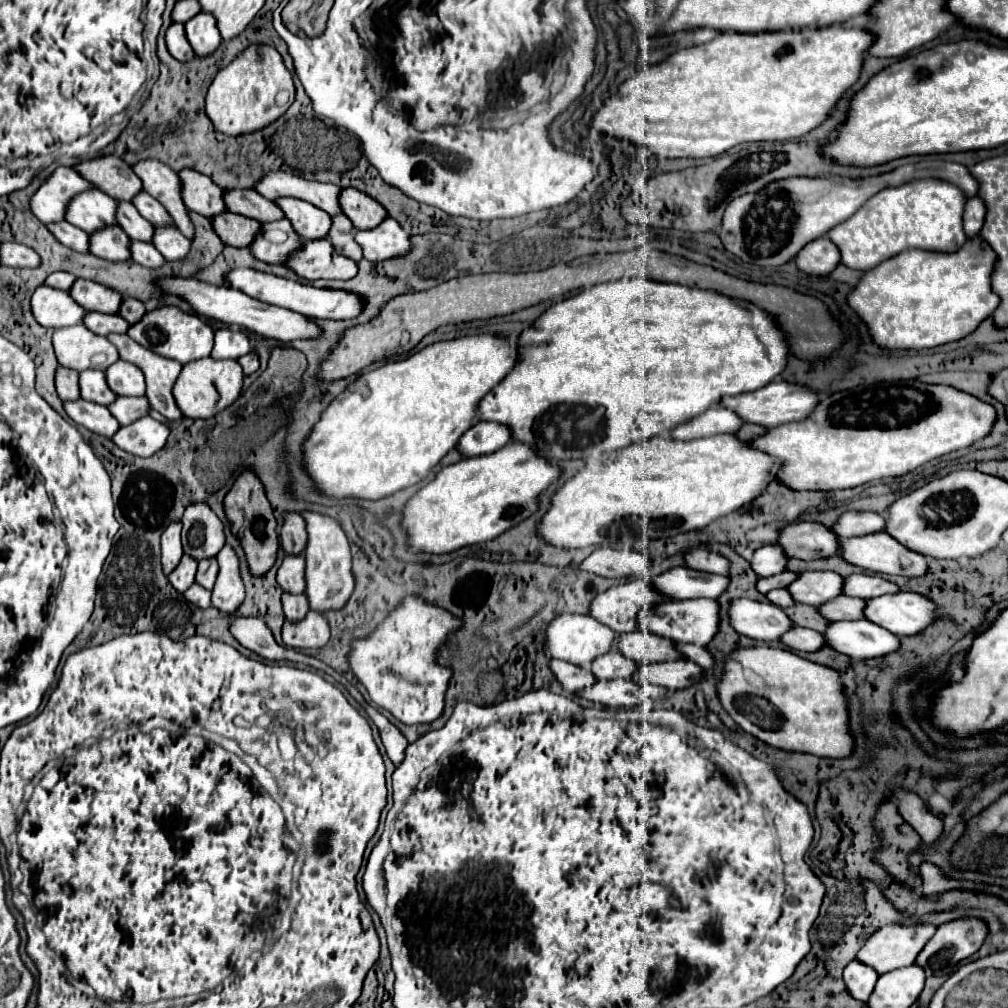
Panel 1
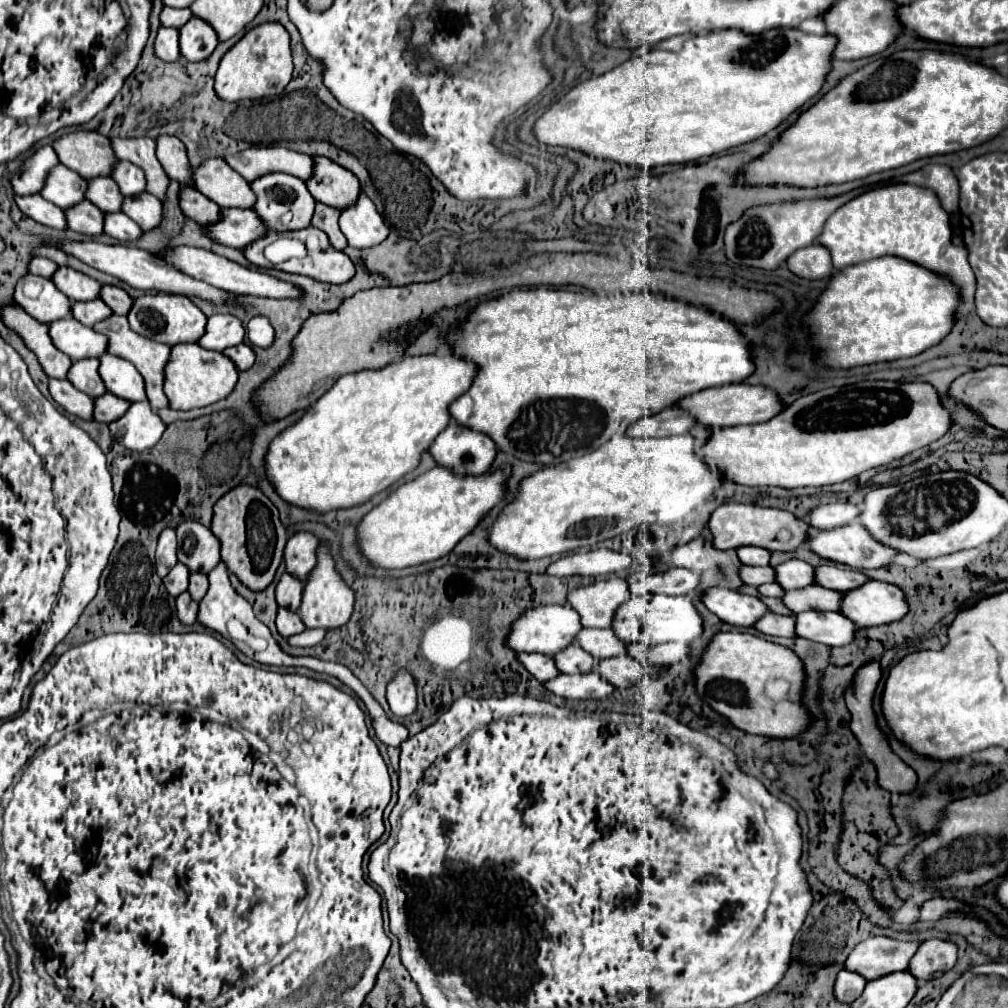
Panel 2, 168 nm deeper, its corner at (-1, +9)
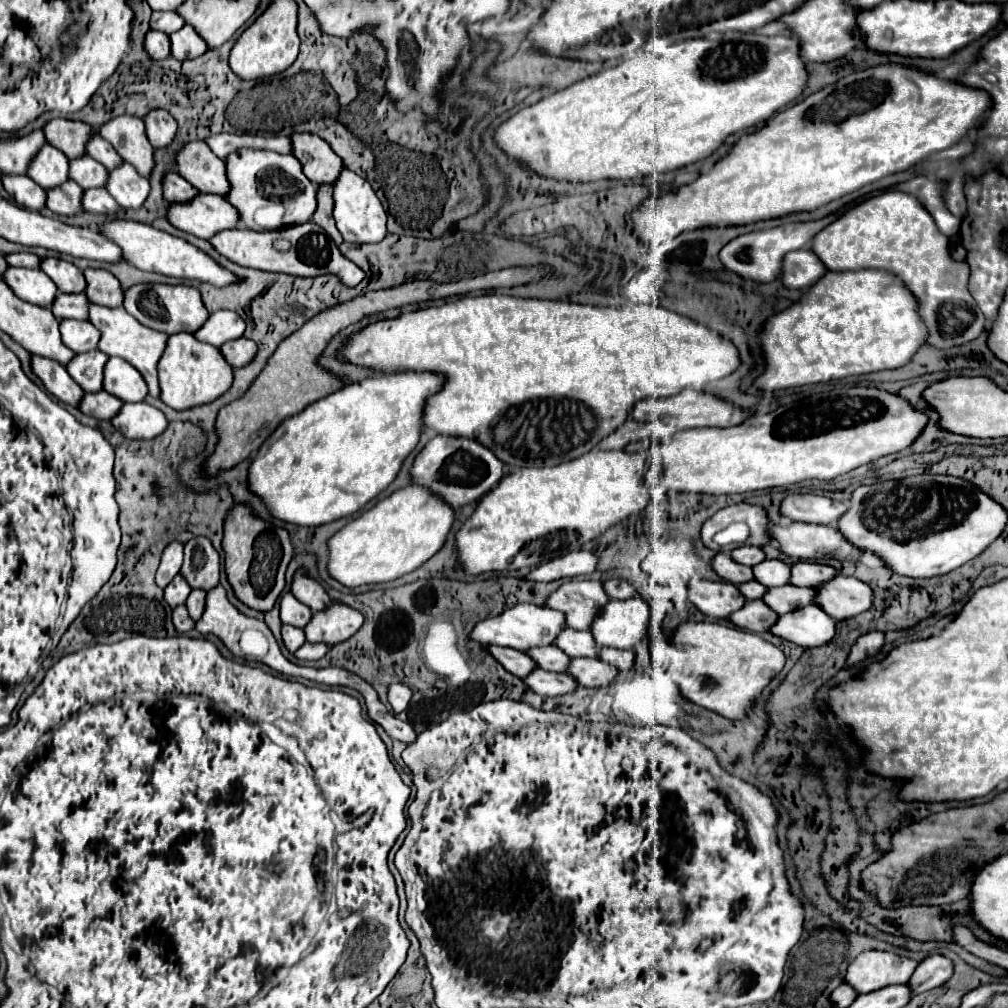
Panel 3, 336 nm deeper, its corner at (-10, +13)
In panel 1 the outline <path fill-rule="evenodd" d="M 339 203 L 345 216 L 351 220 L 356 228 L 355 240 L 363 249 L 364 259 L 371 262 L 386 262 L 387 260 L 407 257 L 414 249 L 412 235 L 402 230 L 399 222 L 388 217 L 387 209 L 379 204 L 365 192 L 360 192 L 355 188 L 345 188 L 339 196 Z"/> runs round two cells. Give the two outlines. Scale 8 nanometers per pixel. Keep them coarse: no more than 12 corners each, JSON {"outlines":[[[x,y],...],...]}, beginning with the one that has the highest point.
{"outlines":[[[355,188],[339,203],[356,231],[388,217],[383,205]],[[391,217],[374,230],[356,231],[364,259],[407,257],[412,235]]]}

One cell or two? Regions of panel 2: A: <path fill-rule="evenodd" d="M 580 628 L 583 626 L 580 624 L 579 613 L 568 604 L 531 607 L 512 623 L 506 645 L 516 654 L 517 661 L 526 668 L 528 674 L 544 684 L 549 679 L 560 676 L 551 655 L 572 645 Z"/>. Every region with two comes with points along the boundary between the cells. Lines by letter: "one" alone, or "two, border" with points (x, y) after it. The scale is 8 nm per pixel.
A: two, border (516, 654), (525, 651), (540, 652), (550, 656)

